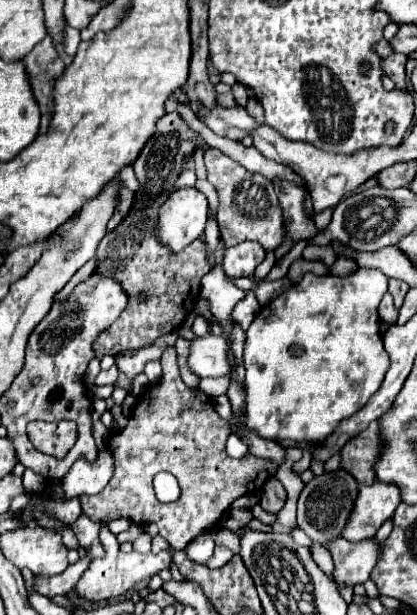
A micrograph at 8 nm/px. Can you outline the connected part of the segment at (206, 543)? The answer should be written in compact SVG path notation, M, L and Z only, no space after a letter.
M204 533L188 544L185 548L187 557L197 563L204 564L212 556L215 543L211 535Z

